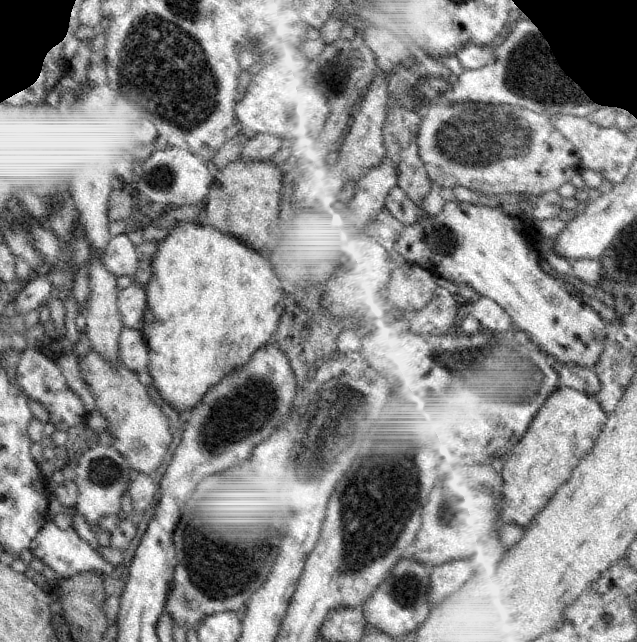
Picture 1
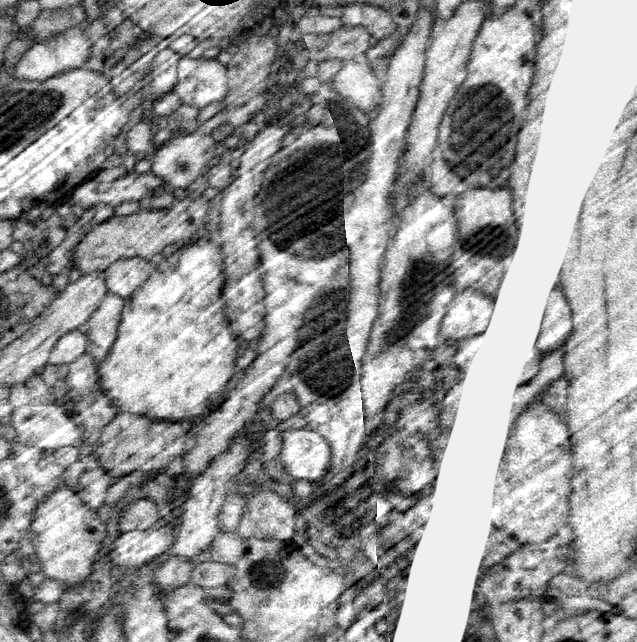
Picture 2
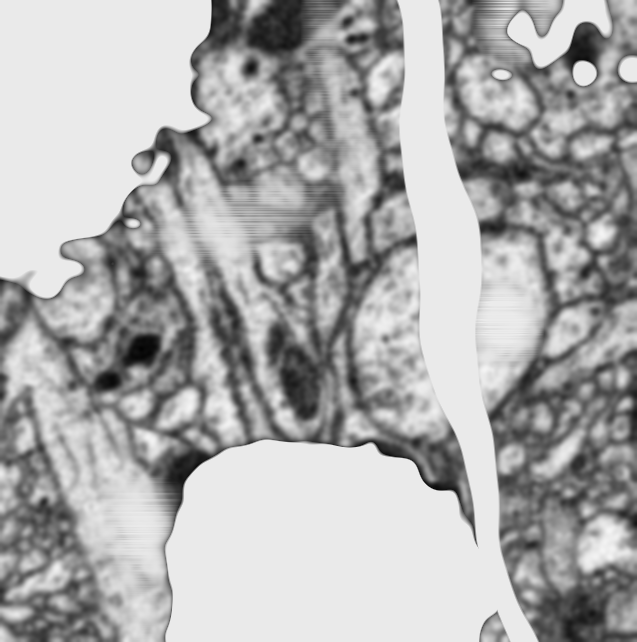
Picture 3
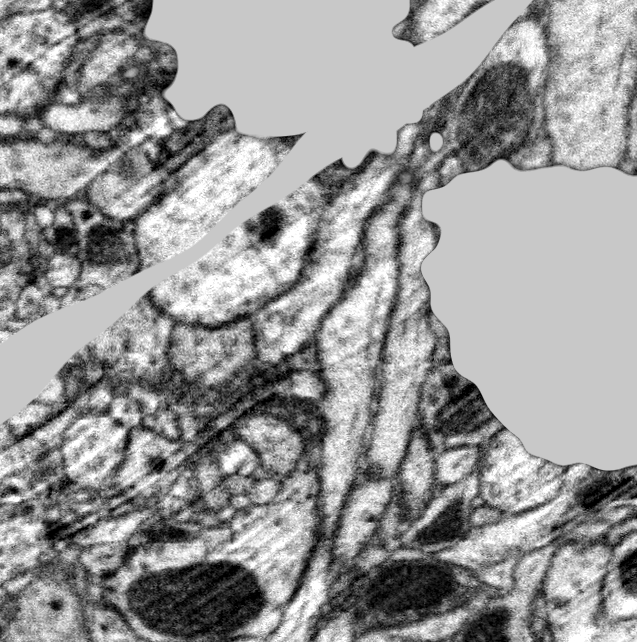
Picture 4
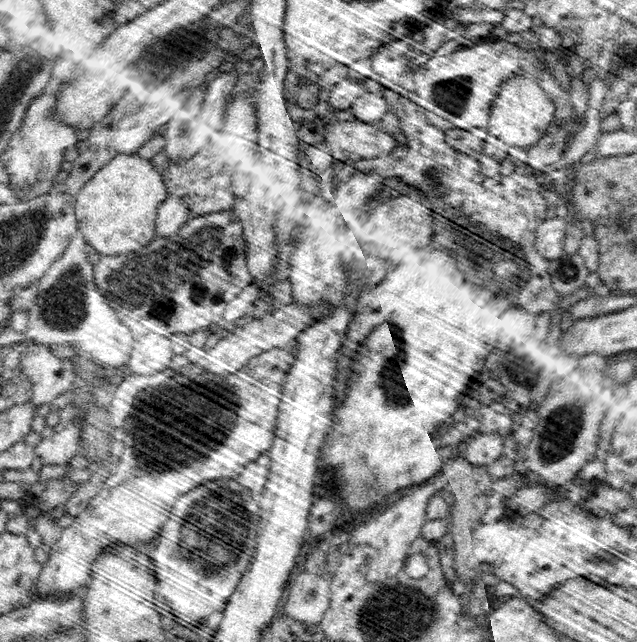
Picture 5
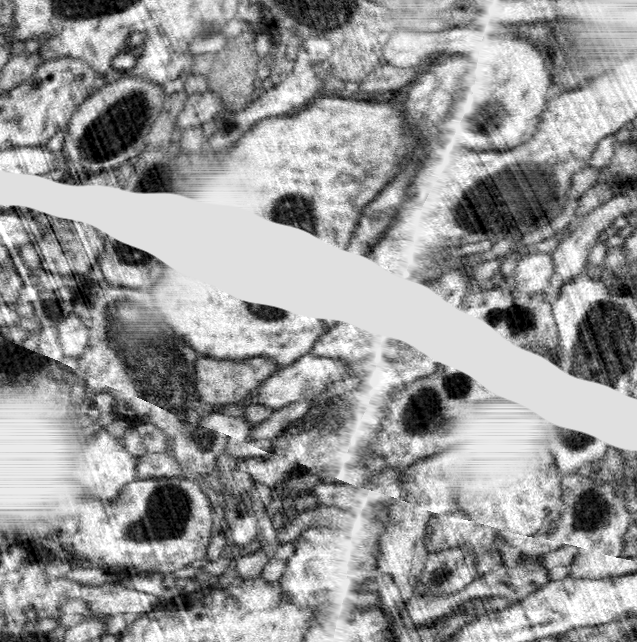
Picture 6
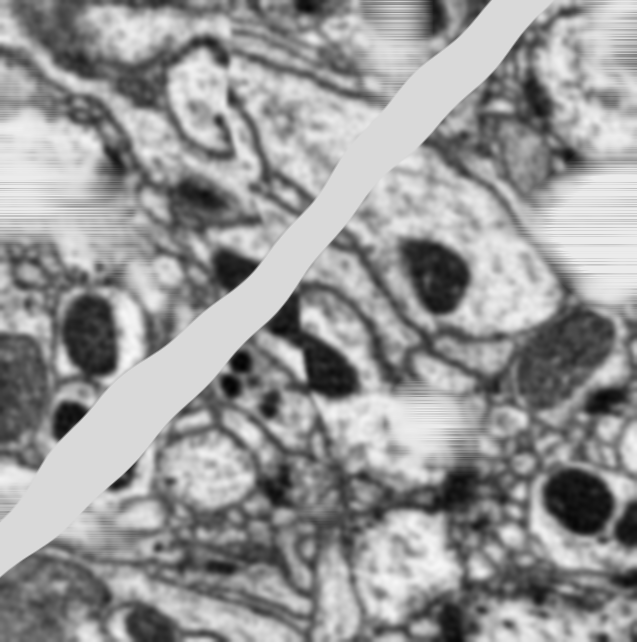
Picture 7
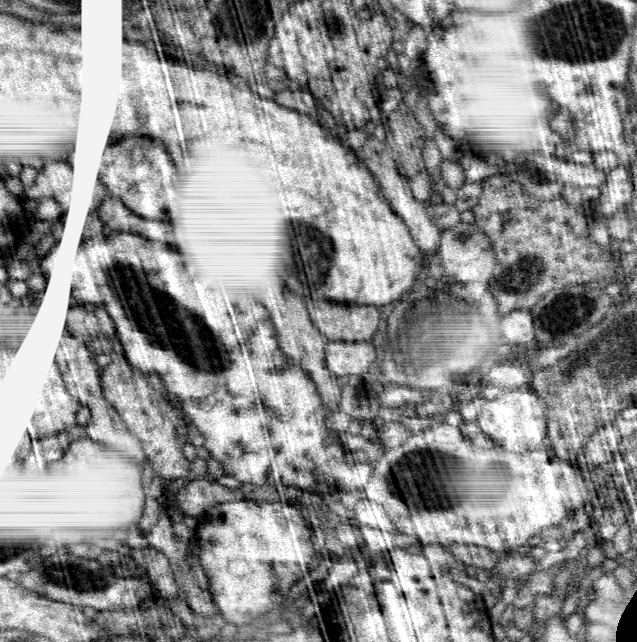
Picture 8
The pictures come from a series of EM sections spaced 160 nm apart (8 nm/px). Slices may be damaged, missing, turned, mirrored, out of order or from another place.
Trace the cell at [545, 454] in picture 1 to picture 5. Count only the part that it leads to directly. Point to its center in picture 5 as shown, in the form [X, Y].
[116, 211]

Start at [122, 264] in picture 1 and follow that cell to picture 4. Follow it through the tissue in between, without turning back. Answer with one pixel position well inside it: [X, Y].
[63, 270]

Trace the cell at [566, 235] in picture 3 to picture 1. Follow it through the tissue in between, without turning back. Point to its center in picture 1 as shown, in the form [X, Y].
[132, 303]

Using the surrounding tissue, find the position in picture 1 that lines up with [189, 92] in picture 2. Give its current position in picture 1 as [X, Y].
[54, 529]

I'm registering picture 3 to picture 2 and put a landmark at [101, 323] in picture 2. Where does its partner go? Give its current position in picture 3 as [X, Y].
[579, 270]

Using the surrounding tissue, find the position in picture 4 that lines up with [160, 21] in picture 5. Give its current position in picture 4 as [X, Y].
[418, 619]

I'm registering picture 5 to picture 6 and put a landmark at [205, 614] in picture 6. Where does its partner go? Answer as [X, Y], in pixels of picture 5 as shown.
[401, 14]

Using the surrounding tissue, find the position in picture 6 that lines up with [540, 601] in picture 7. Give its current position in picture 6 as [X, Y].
[212, 604]

